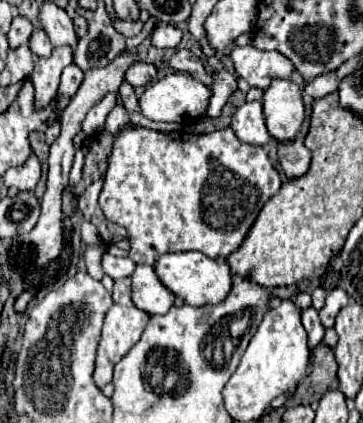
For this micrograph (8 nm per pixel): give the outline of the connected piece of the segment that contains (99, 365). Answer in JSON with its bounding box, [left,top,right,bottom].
[94,278,150,390]

